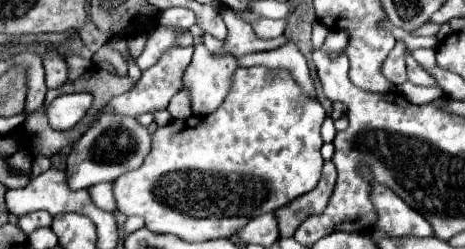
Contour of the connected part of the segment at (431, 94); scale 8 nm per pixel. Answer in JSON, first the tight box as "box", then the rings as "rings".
{"box":[399,81,446,105],"rings":[[[409,81],[401,85],[399,89],[405,99],[414,105],[424,105],[446,95],[438,86],[424,88],[415,86]]]}

